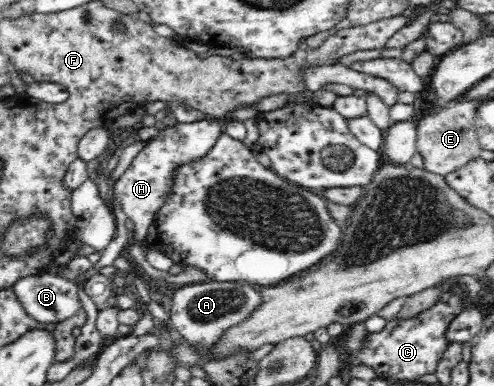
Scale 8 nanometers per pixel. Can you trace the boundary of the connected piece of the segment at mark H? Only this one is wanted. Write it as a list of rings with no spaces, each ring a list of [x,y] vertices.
[[[208,117],[192,123],[178,122],[177,125],[160,131],[156,139],[148,141],[137,154],[121,179],[114,183],[114,196],[121,202],[127,218],[130,218],[134,225],[132,240],[142,243],[148,235],[154,215],[164,204],[166,193],[174,181],[171,180],[173,170],[185,162],[197,160],[208,154],[222,133],[222,126],[216,118]]]

